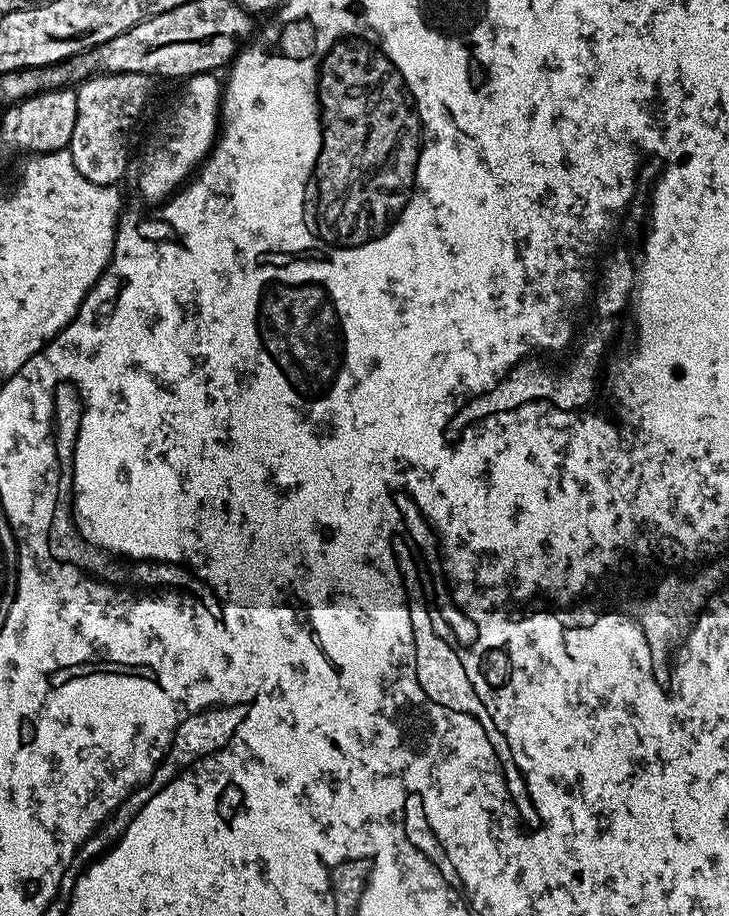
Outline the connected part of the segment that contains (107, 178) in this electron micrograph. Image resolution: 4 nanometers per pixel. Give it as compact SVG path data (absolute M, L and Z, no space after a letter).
M101 72L83 80L75 89L78 98L78 118L74 118L74 134L70 134L68 152L74 158L74 166L82 178L101 186L116 186L124 175L129 175L130 160L128 155L132 152L132 131L152 96L153 77L133 72Z

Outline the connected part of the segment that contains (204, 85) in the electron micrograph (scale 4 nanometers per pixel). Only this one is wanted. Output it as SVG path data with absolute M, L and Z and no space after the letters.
M203 72L197 76L189 76L183 81L180 97L165 110L160 116L160 121L152 128L152 137L140 156L140 161L135 161L134 176L136 172L136 188L144 200L163 202L177 191L204 163L209 152L212 151L216 137L222 123L222 84L216 81L217 77L210 72Z

